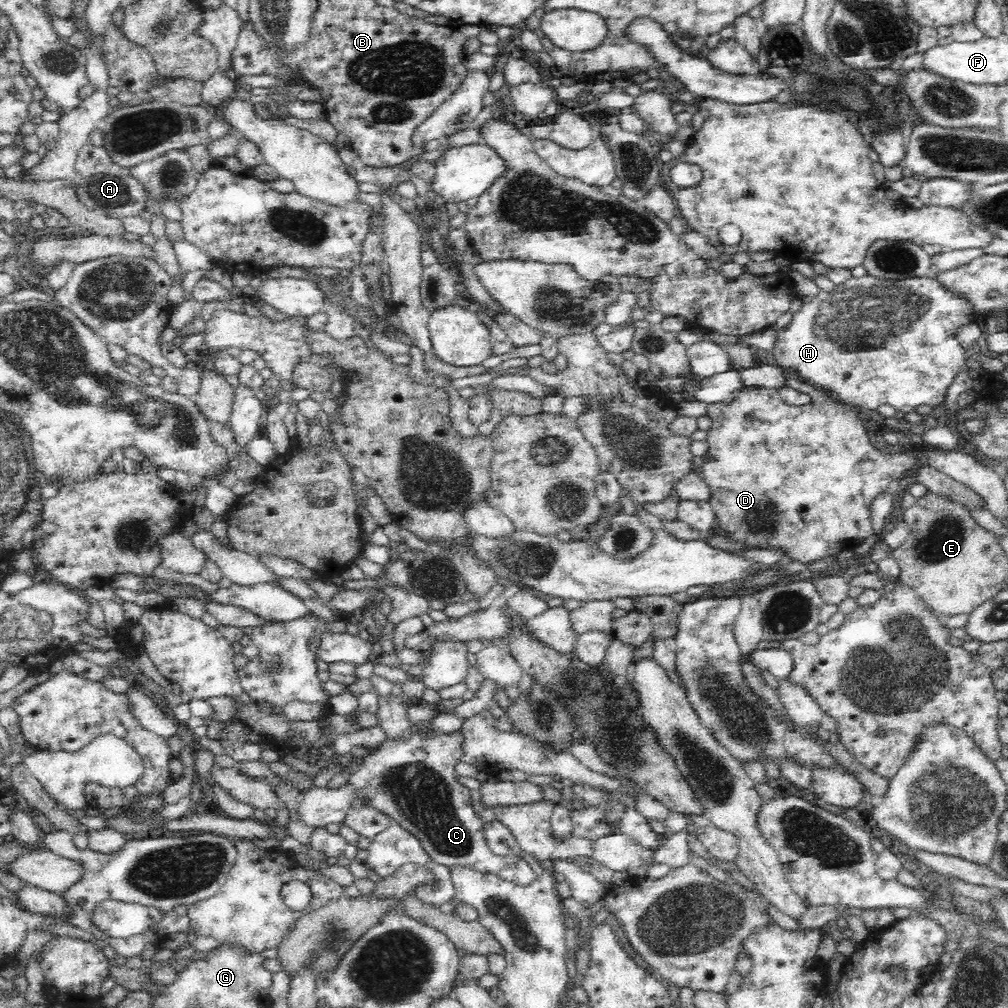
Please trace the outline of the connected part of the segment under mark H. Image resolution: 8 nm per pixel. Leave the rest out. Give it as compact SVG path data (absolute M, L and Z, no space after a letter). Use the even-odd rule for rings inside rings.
M868 274L860 278L852 275L830 292L820 291L792 314L778 328L772 352L778 367L794 370L798 380L828 392L836 402L856 410L877 410L881 405L890 405L896 411L911 414L922 404L933 408L944 404L954 378L965 369L969 358L969 352L956 339L956 330L973 321L976 317L966 300L948 292L932 276L898 281Z

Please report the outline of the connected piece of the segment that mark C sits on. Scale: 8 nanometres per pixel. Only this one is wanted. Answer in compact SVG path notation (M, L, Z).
M434 718L422 720L420 724L410 722L406 735L387 738L364 757L346 784L338 788L313 786L301 794L296 806L298 820L310 828L344 823L351 798L362 795L372 801L376 809L386 812L414 834L435 862L448 867L464 866L525 887L534 882L537 875L526 860L492 853L486 837L486 822L472 809L472 791L458 780L456 764L462 762L464 750L464 736L454 738L452 733L445 733L434 725Z

